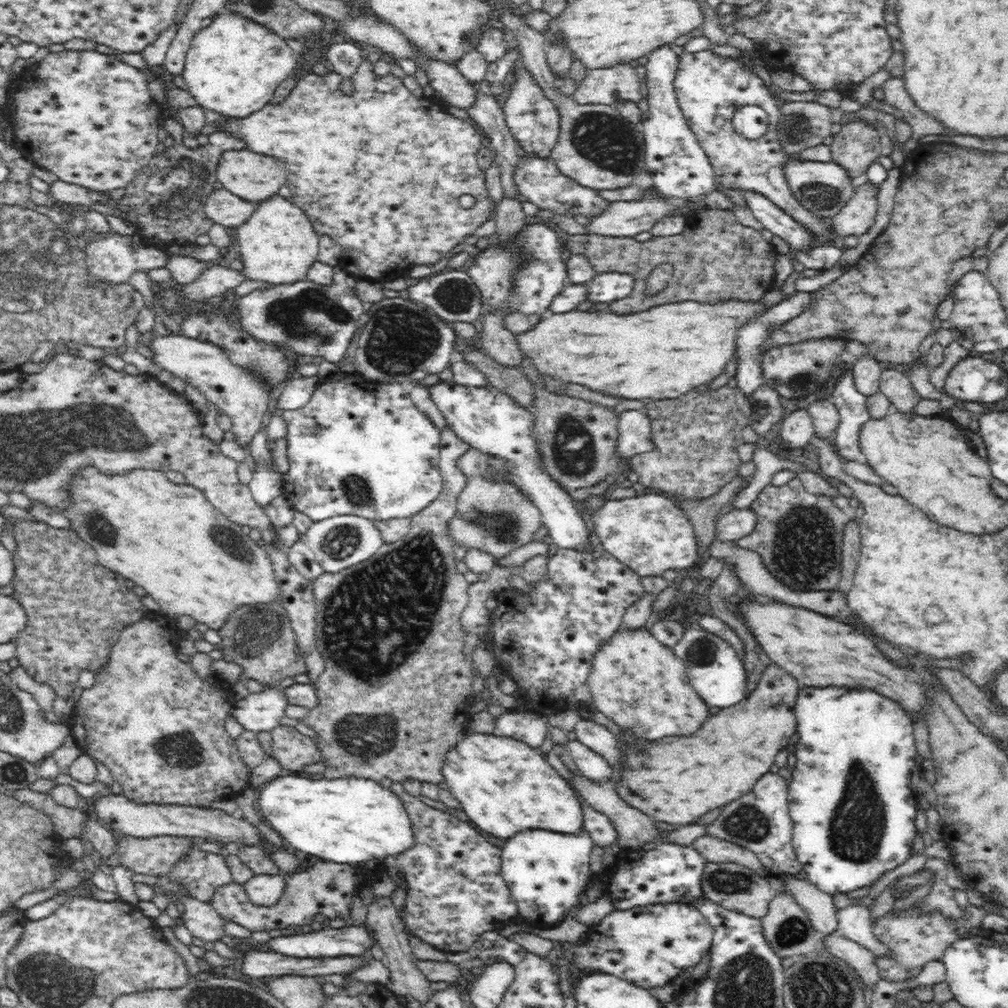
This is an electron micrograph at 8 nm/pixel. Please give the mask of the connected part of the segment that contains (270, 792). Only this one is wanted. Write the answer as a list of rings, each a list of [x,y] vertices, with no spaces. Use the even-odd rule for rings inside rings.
[[[287,774],[286,776],[280,776],[280,778],[275,778],[268,782],[268,786],[260,792],[260,808],[262,808],[262,814],[264,818],[276,828],[280,830],[278,834],[282,834],[281,838],[285,843],[285,846],[291,849],[294,852],[306,852],[311,856],[316,856],[318,859],[329,861],[330,863],[337,864],[350,864],[350,865],[361,865],[360,862],[366,862],[366,860],[387,860],[393,861],[398,854],[402,854],[404,850],[411,848],[414,845],[414,831],[412,831],[410,815],[406,811],[404,806],[404,799],[398,797],[391,788],[386,788],[380,785],[378,781],[372,779],[365,779],[360,777],[354,778],[340,778],[334,780],[319,779],[313,780],[306,778],[306,775],[303,774]]]

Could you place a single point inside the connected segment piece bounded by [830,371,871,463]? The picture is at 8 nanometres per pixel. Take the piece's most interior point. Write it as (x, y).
(851, 405)

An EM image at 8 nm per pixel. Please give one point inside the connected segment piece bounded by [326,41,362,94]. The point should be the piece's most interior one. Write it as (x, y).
(345, 57)

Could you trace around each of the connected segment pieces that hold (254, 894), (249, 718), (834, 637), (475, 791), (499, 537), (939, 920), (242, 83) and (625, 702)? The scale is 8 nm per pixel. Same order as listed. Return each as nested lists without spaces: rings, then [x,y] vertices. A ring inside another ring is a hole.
[[[284,874],[252,875],[242,885],[252,904],[269,907],[278,902],[284,890],[286,877]]]
[[[266,685],[259,693],[249,693],[234,705],[234,720],[252,733],[270,731],[279,726],[284,709],[290,705],[284,698],[280,685]]]
[[[775,599],[766,604],[748,602],[742,610],[746,614],[740,614],[740,620],[756,638],[761,652],[768,654],[768,660],[778,664],[782,670],[798,678],[797,681],[802,682],[804,687],[874,689],[902,704],[904,710],[922,708],[922,672],[900,670],[902,665],[886,658],[874,642],[856,631],[853,625]]]
[[[465,734],[445,752],[441,773],[448,790],[480,830],[510,838],[526,828],[575,833],[583,827],[576,795],[553,767],[525,742],[494,734]]]
[[[470,448],[458,458],[458,467],[466,475],[466,486],[460,492],[454,518],[446,527],[449,542],[454,546],[464,544],[467,550],[488,551],[497,560],[497,556],[506,555],[533,540],[543,525],[541,512],[512,481],[496,480],[496,472],[505,470],[504,460]]]
[[[922,901],[914,902],[906,909],[892,909],[878,918],[874,918],[873,935],[876,940],[891,950],[885,955],[876,956],[879,976],[888,982],[908,982],[914,980],[928,962],[942,961],[945,950],[959,939],[958,921],[947,917],[938,909],[926,911]]]
[[[224,8],[212,17],[208,26],[197,31],[185,56],[182,76],[200,107],[233,118],[253,115],[272,98],[274,90],[298,68],[297,55],[288,47],[286,39],[274,30]]]
[[[621,626],[612,636],[609,636],[609,639],[606,639],[604,644],[601,644],[598,652],[594,652],[587,687],[594,710],[602,712],[624,730],[634,728],[634,732],[648,740],[660,740],[674,734],[690,734],[708,716],[706,703],[702,702],[690,684],[686,666],[682,660],[675,656],[673,648],[659,642],[654,634],[644,627],[626,630]]]

